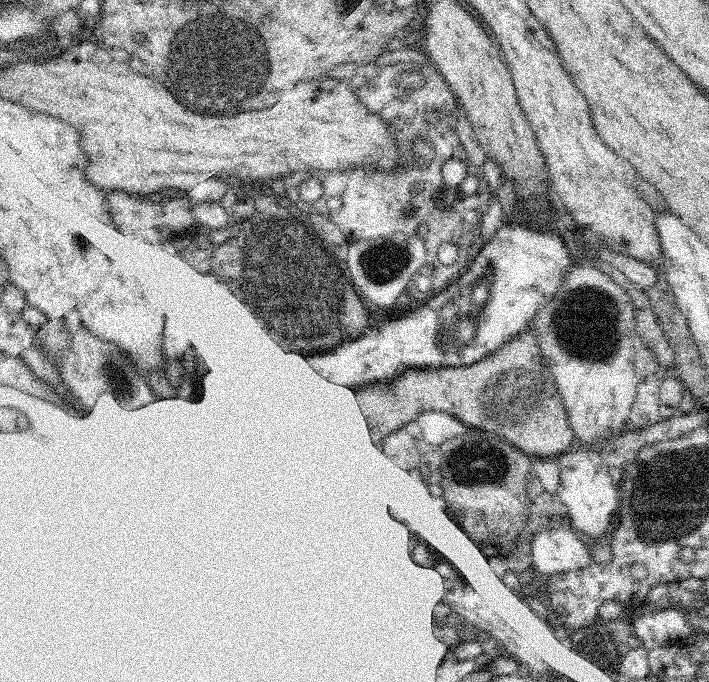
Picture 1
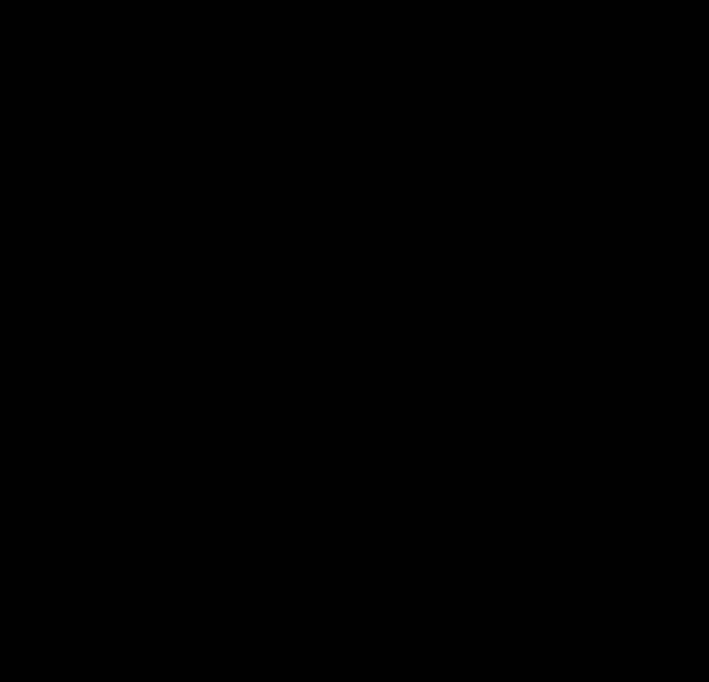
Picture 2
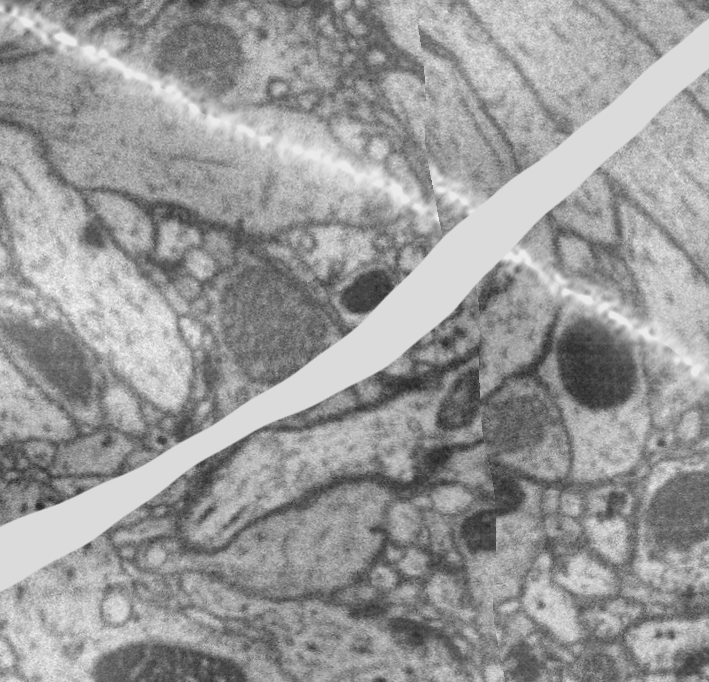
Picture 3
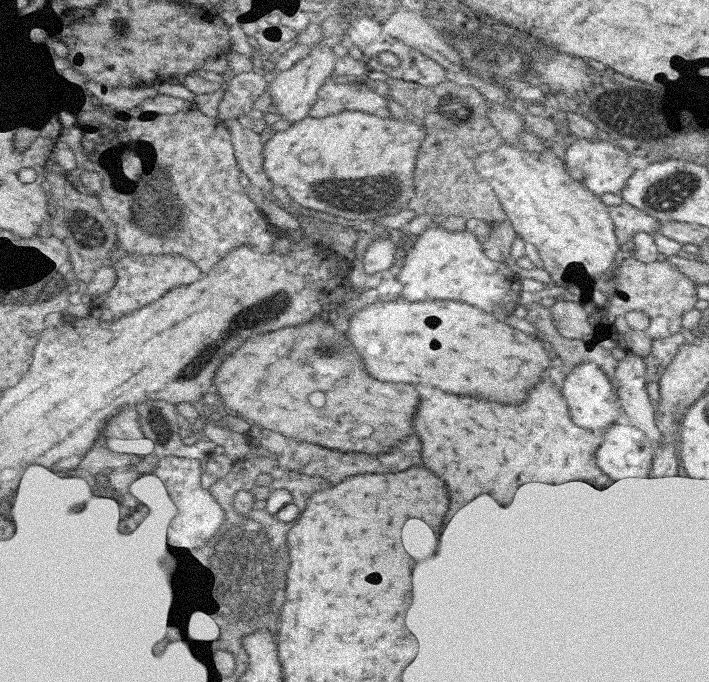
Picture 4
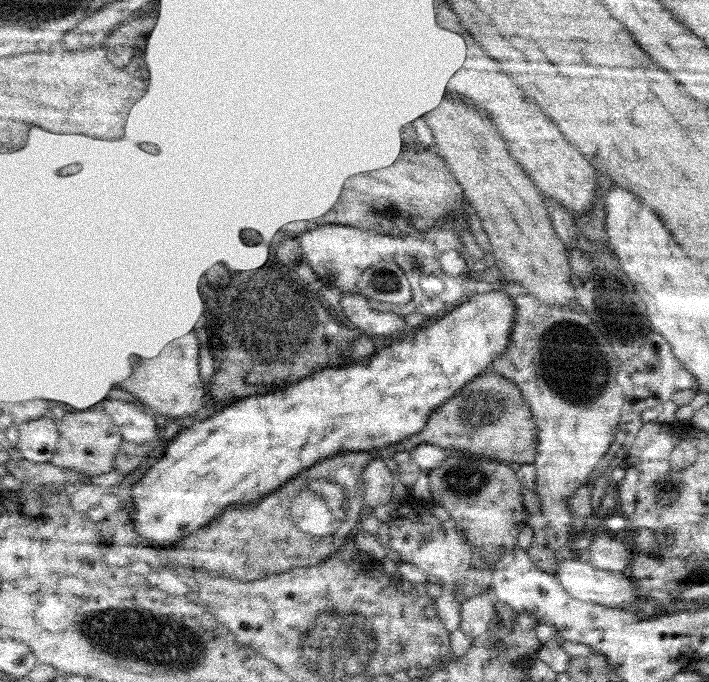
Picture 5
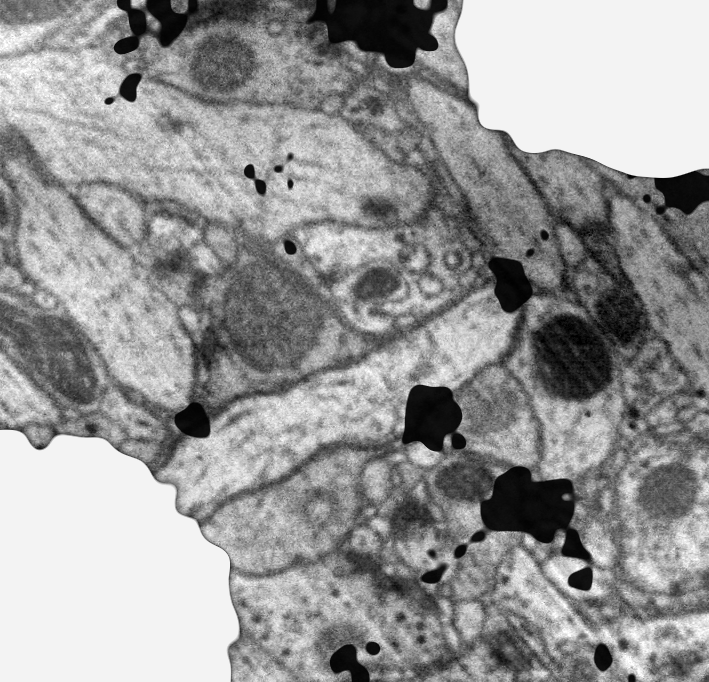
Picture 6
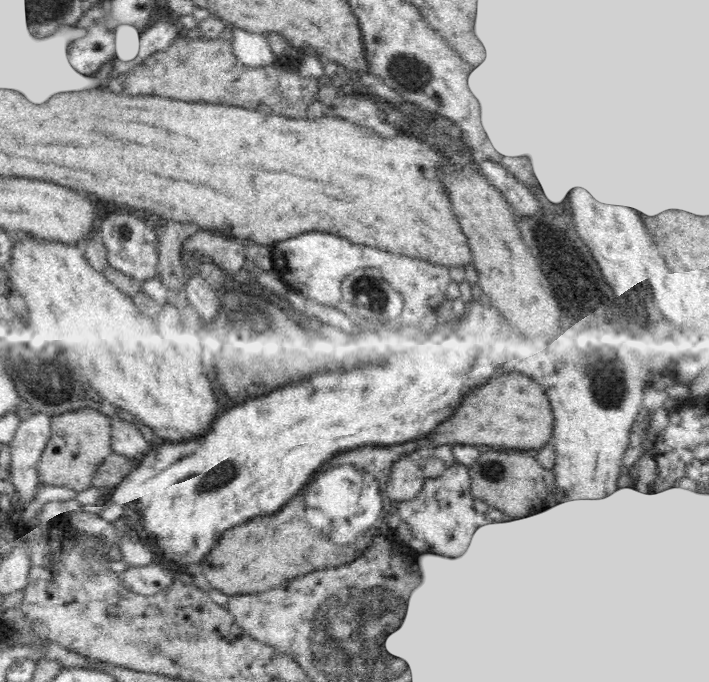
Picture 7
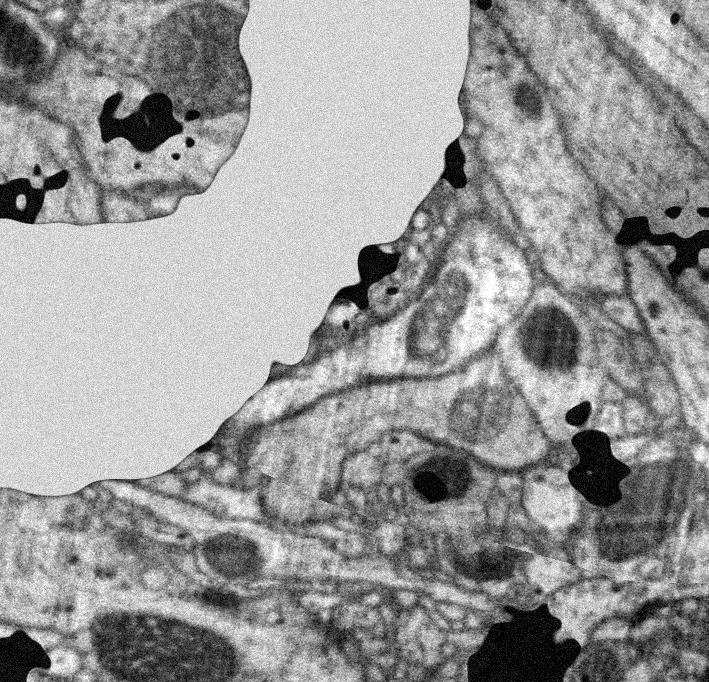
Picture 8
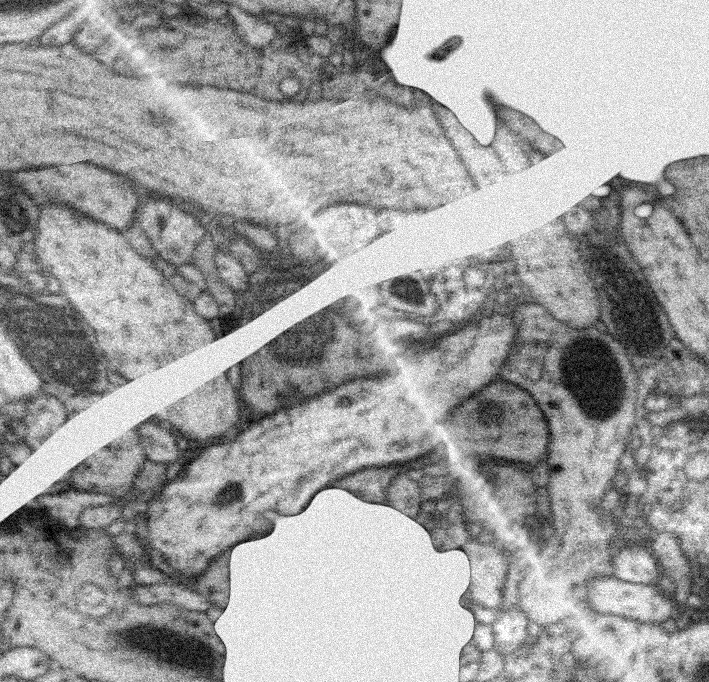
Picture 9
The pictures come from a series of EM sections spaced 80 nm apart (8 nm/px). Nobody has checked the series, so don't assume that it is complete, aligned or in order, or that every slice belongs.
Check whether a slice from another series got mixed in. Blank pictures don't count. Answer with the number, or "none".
4

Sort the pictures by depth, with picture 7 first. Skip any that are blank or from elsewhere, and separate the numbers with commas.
7, 9, 5, 6, 3, 1, 8

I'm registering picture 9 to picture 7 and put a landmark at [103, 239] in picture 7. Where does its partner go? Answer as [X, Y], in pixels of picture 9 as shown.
[139, 223]

